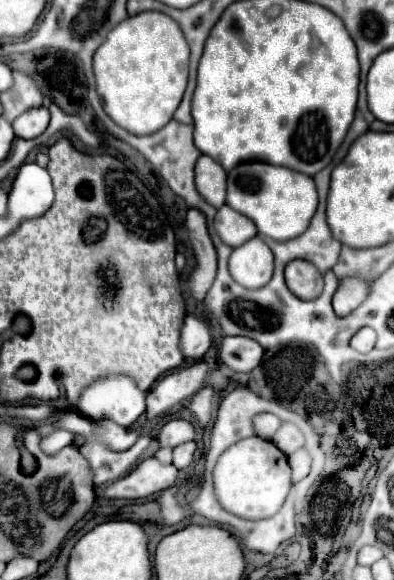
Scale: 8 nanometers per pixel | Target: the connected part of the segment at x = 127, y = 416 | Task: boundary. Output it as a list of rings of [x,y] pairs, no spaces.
[[[125,375],[105,377],[81,393],[77,409],[93,421],[111,419],[129,427],[145,411],[145,391]]]

